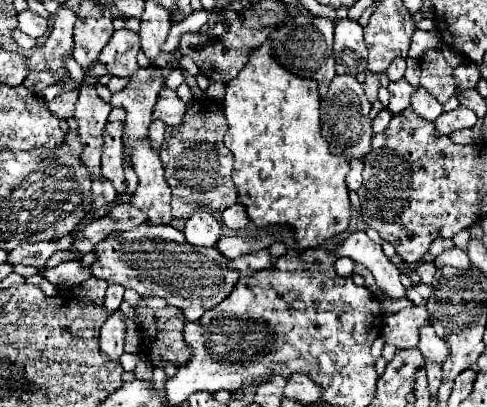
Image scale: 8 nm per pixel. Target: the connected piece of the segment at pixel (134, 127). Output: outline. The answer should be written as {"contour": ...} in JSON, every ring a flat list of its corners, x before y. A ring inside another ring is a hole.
{"contour":[[139,68,135,76,131,76,129,84,111,96,113,106,121,106,127,110,123,144,125,152,131,158,135,144,147,136,147,128,151,124,151,112,159,98,163,78,159,68]]}

